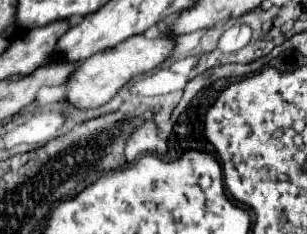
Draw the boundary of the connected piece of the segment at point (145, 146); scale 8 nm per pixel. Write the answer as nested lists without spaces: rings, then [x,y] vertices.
[[[152,120],[144,122],[130,134],[126,142],[126,160],[134,162],[140,154],[146,154],[146,152],[158,154],[158,156],[166,154],[166,142],[158,136],[158,128]]]

